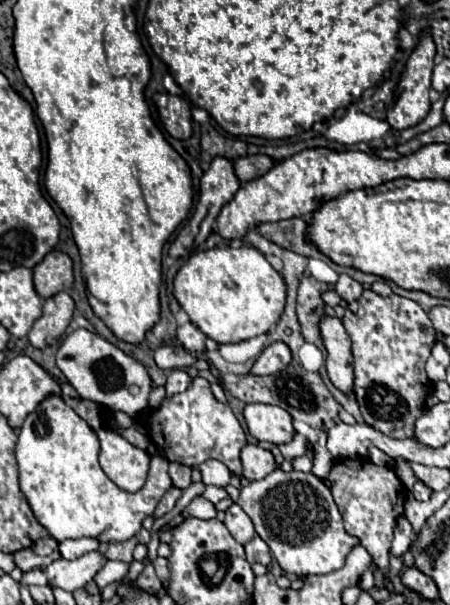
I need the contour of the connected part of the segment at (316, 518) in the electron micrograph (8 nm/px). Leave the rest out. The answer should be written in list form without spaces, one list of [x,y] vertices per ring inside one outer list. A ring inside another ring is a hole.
[[[275,469],[265,479],[241,487],[237,505],[251,517],[257,535],[269,545],[287,575],[307,577],[337,571],[345,565],[347,553],[359,545],[357,539],[345,531],[331,489],[313,473]]]

